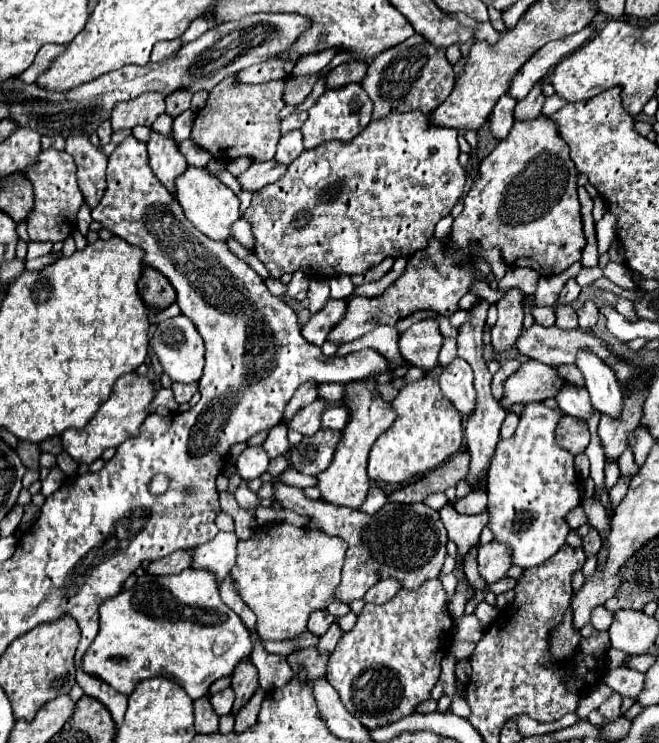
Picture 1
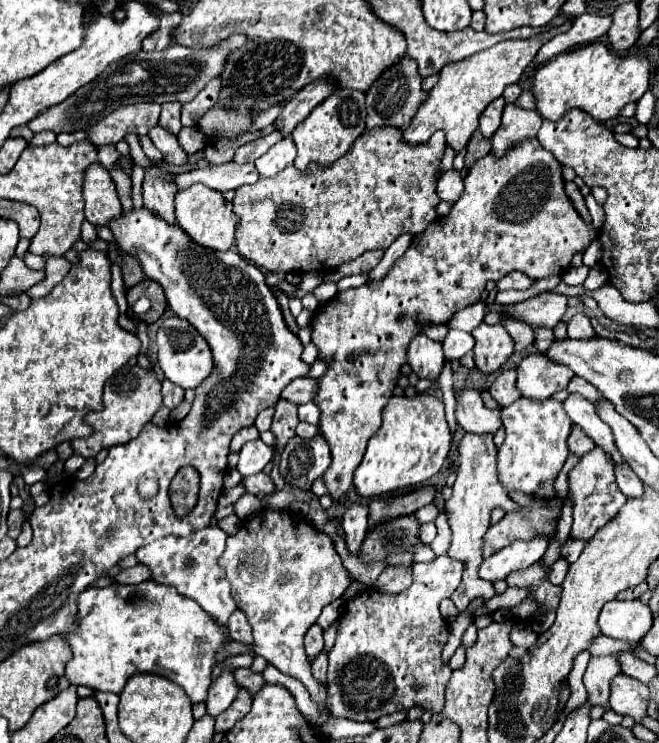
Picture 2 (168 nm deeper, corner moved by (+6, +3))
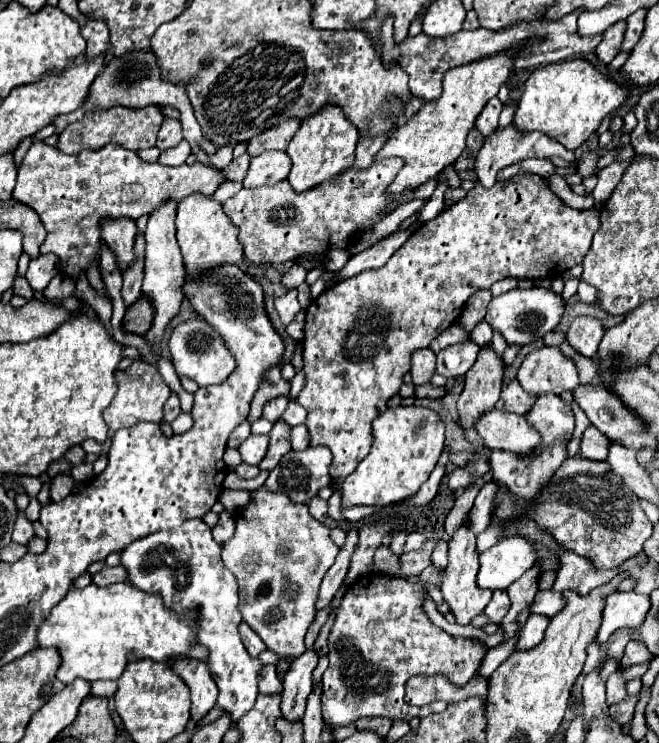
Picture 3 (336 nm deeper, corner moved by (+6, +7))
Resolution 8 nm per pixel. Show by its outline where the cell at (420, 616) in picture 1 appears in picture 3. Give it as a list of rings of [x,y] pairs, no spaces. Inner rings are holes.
[[[433,564],[425,568],[417,582],[409,582],[401,576],[385,576],[385,574],[365,574],[361,576],[343,596],[333,628],[329,632],[329,668],[323,674],[323,720],[333,726],[347,726],[359,720],[361,716],[389,716],[389,718],[403,718],[411,720],[415,716],[425,718],[433,712],[443,712],[447,702],[433,702],[423,708],[415,708],[405,704],[403,700],[403,686],[405,682],[415,676],[417,672],[431,672],[431,674],[447,674],[455,684],[465,684],[475,670],[479,668],[481,658],[485,656],[485,648],[475,644],[473,640],[449,636],[445,630],[435,626],[425,610],[423,602],[427,596],[427,586],[439,588],[441,578],[445,578],[443,568],[435,568]]]

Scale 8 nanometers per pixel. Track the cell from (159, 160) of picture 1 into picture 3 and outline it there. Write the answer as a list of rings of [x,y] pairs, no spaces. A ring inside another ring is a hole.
[[[165,200],[165,204],[161,204],[161,208],[155,208],[149,214],[149,222],[147,222],[147,230],[145,230],[145,240],[147,240],[147,252],[145,252],[145,280],[143,280],[143,294],[149,296],[153,300],[155,306],[155,318],[153,318],[153,326],[149,328],[149,332],[145,334],[145,338],[151,342],[153,352],[159,354],[159,340],[163,336],[163,330],[167,326],[167,322],[179,312],[179,304],[183,300],[181,294],[181,282],[185,278],[185,266],[181,260],[181,250],[177,248],[177,232],[175,232],[175,210],[177,210],[177,202],[169,202]]]

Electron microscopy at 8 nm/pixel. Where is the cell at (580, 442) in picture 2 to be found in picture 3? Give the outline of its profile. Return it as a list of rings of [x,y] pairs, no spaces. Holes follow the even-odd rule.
[[[589,426],[583,432],[579,456],[589,458],[589,460],[605,460],[607,458],[607,448],[609,448],[609,438],[603,432],[597,432],[597,428]]]

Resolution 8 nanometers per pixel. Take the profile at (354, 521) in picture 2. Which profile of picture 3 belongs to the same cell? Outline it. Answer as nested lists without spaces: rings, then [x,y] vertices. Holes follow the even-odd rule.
[[[351,528],[351,530],[347,532],[345,546],[339,548],[339,554],[337,554],[335,564],[327,570],[327,574],[325,574],[323,582],[321,582],[321,592],[319,592],[317,610],[325,608],[325,606],[333,600],[335,592],[341,588],[341,584],[343,584],[343,580],[345,580],[345,576],[347,576],[347,570],[349,570],[351,556],[353,556],[353,552],[355,552],[355,548],[357,548],[357,542],[359,542],[359,532],[357,532],[357,528]]]

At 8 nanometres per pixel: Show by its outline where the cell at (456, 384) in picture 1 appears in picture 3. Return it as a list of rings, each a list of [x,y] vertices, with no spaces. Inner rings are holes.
[[[493,408],[485,416],[477,418],[477,434],[483,438],[487,448],[501,448],[509,452],[529,452],[539,444],[539,434],[527,424],[523,416],[513,416]]]

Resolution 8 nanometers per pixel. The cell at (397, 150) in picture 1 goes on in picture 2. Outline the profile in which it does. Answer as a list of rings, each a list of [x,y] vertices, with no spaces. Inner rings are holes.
[[[375,128],[373,132],[365,132],[361,136],[361,140],[357,140],[357,144],[353,144],[353,152],[349,152],[349,156],[343,156],[341,160],[337,160],[337,164],[333,164],[333,168],[325,168],[325,172],[321,172],[319,168],[313,168],[313,172],[309,176],[301,176],[301,172],[297,172],[297,168],[289,166],[283,172],[279,172],[277,176],[273,176],[271,180],[259,178],[255,184],[245,184],[241,188],[235,190],[235,198],[233,198],[233,212],[241,218],[239,228],[237,228],[237,248],[239,254],[243,254],[243,258],[247,258],[249,262],[253,262],[259,268],[265,268],[269,272],[319,272],[319,274],[327,274],[329,270],[337,268],[343,262],[349,262],[357,256],[361,256],[365,250],[375,250],[375,248],[383,248],[387,250],[391,246],[391,242],[395,242],[401,234],[411,234],[417,236],[419,232],[423,232],[435,218],[435,206],[441,202],[435,186],[437,186],[437,168],[441,164],[441,156],[445,152],[445,134],[439,130],[435,132],[435,136],[431,136],[431,140],[423,146],[413,146],[413,144],[405,144],[401,140],[401,132],[397,132],[397,128]]]

